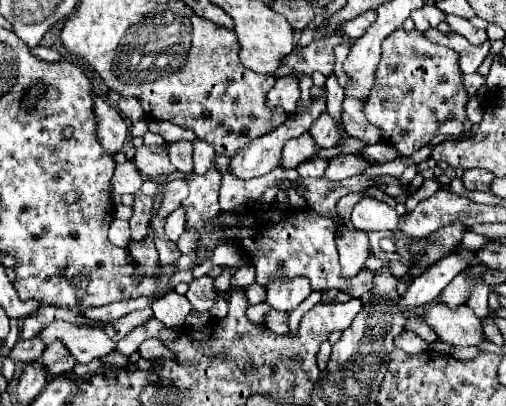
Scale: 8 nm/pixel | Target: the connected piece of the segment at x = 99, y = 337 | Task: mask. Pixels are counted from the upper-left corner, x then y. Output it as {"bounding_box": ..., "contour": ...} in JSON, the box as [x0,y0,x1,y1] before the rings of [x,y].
{"bounding_box":[40,321,116,365],"contour":[[[54,321],[50,323],[40,335],[46,345],[60,339],[70,349],[74,359],[82,365],[90,363],[94,357],[104,357],[108,353],[116,351],[116,343],[104,333],[104,329],[92,329],[92,327],[78,327],[66,321]]]}

